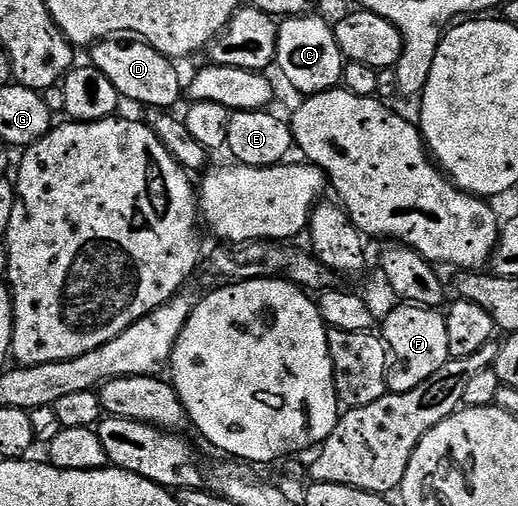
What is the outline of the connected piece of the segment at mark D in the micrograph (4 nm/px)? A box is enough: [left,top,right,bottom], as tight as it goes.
[91,38,182,110]

